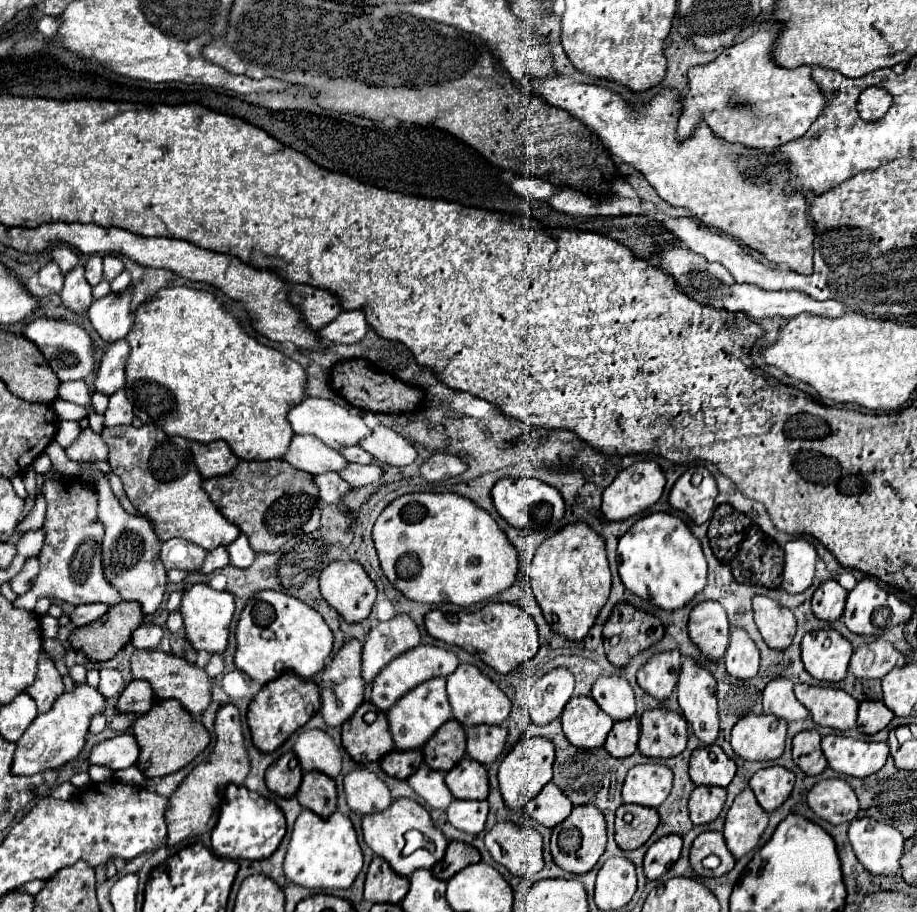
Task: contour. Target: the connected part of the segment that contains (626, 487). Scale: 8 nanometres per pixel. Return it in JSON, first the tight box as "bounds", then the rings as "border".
{"bounds":[602,461,666,521],"border":[[[644,461],[644,463],[636,463],[628,469],[624,469],[614,481],[612,485],[608,485],[602,493],[602,513],[608,521],[626,521],[632,515],[644,513],[646,509],[650,509],[662,495],[666,485],[666,479],[660,471],[660,467],[654,461]]]}

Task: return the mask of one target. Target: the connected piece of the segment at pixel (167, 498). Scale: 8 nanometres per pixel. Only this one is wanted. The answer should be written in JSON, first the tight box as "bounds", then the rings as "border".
{"bounds":[102,425,240,551],"border":[[[156,425],[104,427],[102,439],[110,449],[108,463],[112,473],[122,479],[128,499],[152,521],[152,527],[162,541],[182,537],[210,551],[220,545],[230,545],[230,541],[240,535],[240,529],[218,513],[202,489],[202,477],[194,465],[190,441],[170,437]]]}

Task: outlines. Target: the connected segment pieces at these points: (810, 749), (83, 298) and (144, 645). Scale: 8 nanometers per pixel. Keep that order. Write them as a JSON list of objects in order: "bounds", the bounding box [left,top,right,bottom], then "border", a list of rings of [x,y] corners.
[{"bounds":[792,731,826,777],"border":[[[802,731],[794,737],[792,759],[810,777],[820,775],[826,769],[826,757],[820,749],[820,735],[816,731]]]},{"bounds":[60,265,92,313],"border":[[[76,265],[64,275],[64,287],[60,291],[62,303],[76,313],[84,313],[92,305],[92,287],[84,279],[84,265]]]},{"bounds":[132,625,164,649],"border":[[[142,625],[134,631],[132,635],[132,645],[136,649],[156,649],[158,643],[162,641],[164,629],[158,625]]]}]

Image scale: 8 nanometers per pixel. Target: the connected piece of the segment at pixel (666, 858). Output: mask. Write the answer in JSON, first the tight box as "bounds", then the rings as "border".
{"bounds":[644,835,682,879],"border":[[[666,835],[658,839],[644,857],[644,875],[648,879],[658,879],[668,871],[668,865],[674,865],[680,857],[682,837],[680,835]]]}

